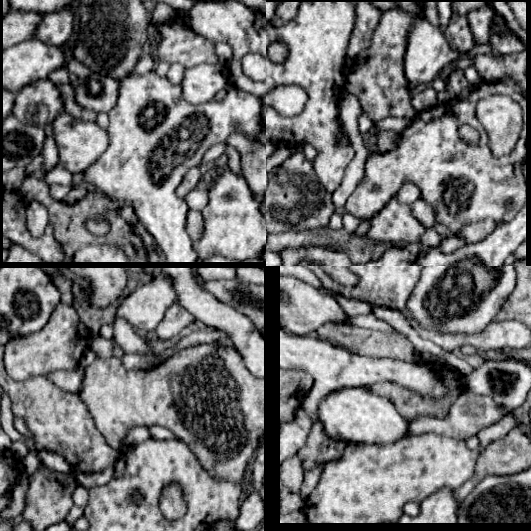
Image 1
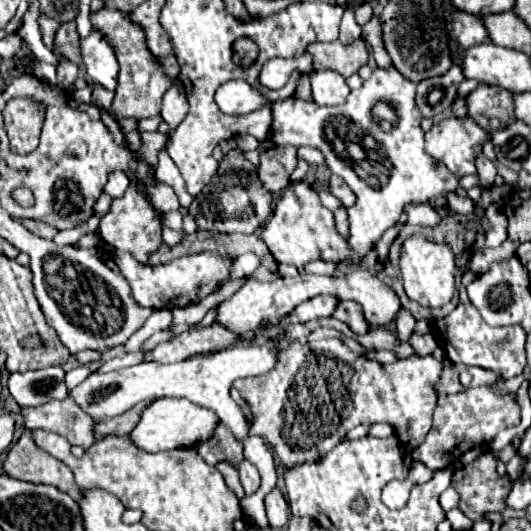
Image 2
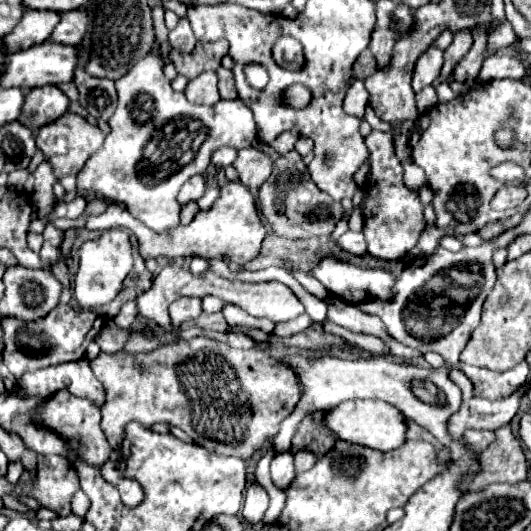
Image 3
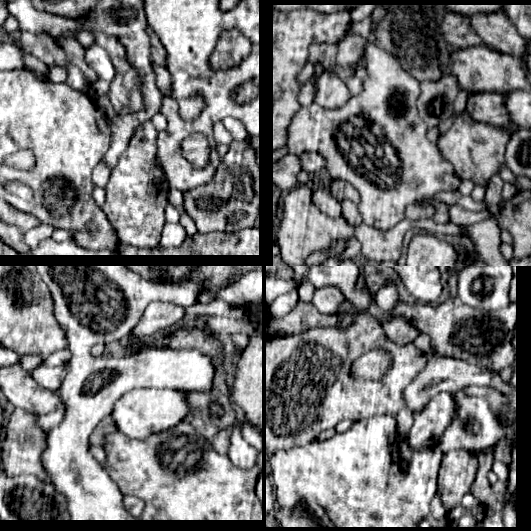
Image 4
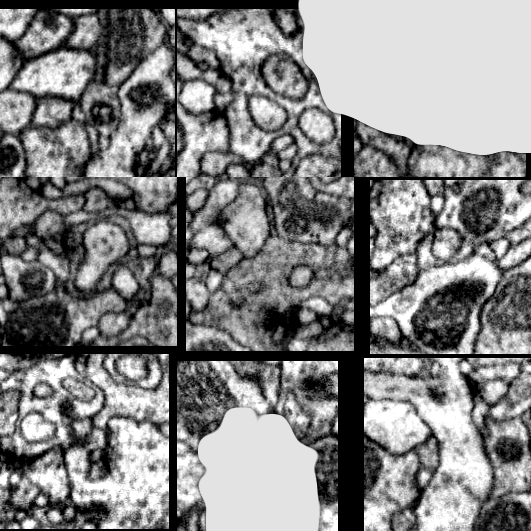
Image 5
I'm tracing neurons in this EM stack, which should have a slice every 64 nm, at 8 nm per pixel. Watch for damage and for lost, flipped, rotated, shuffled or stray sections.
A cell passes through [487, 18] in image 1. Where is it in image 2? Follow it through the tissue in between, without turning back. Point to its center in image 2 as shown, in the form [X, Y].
[48, 27]

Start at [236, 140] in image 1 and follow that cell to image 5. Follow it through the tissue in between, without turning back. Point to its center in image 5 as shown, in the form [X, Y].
[240, 176]

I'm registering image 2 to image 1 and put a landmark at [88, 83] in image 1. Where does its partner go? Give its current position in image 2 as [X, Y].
[445, 87]

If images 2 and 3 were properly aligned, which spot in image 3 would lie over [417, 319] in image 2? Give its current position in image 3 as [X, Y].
[113, 319]

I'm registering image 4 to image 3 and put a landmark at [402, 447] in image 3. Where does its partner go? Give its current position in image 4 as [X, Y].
[124, 436]

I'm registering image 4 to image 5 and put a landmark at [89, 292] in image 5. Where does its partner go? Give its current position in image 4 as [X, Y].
[425, 296]

